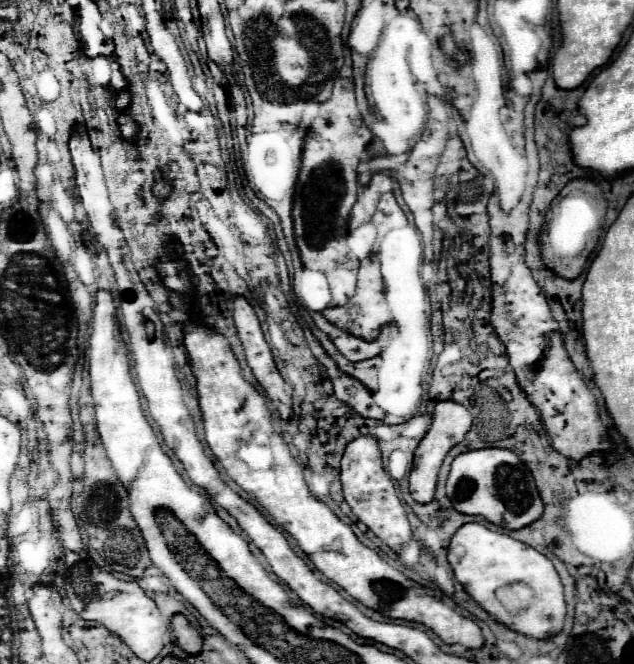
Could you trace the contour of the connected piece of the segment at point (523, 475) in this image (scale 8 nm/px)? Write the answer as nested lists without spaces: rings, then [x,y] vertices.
[[[477,449],[455,457],[447,479],[447,497],[453,507],[465,515],[481,515],[493,525],[521,529],[543,515],[543,501],[529,467],[511,449]]]

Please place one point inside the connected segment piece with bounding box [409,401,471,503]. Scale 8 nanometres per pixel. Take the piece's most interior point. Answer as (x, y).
(451, 421)

